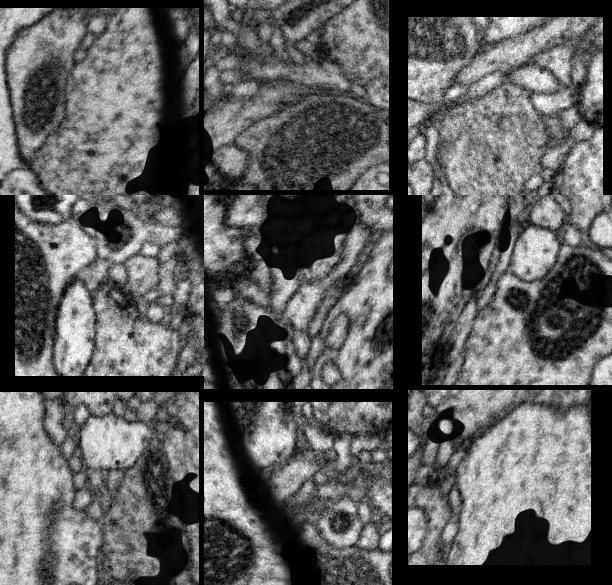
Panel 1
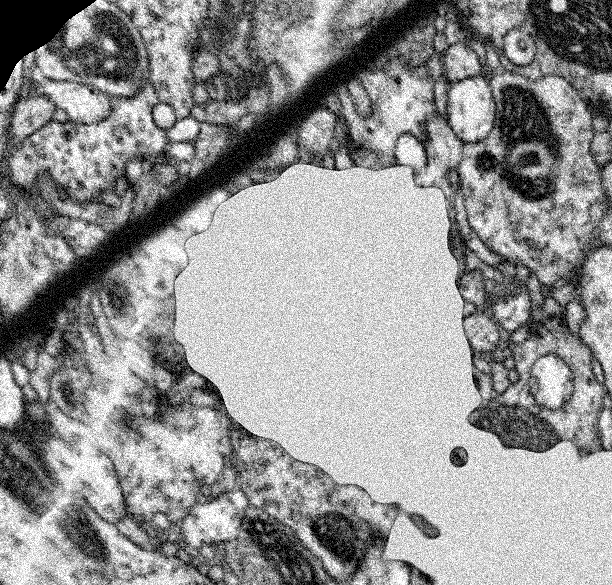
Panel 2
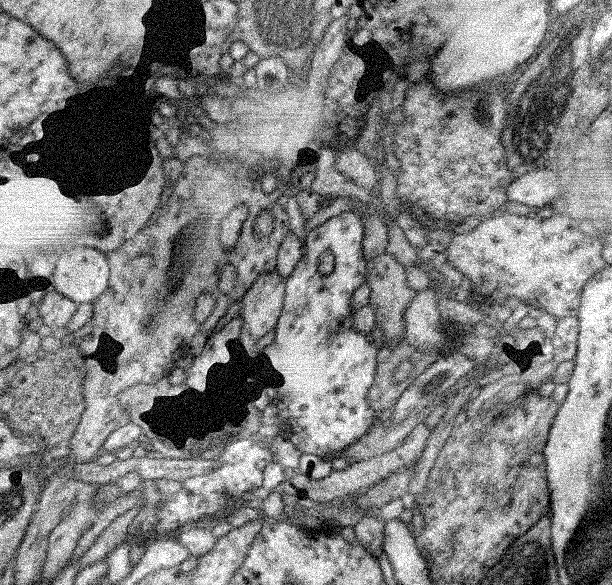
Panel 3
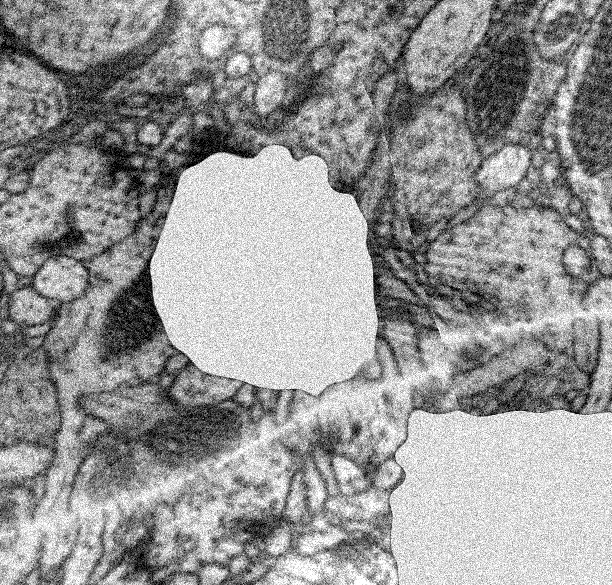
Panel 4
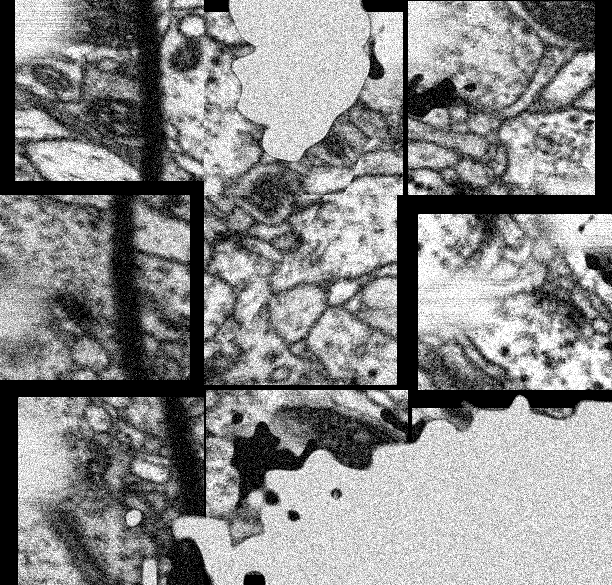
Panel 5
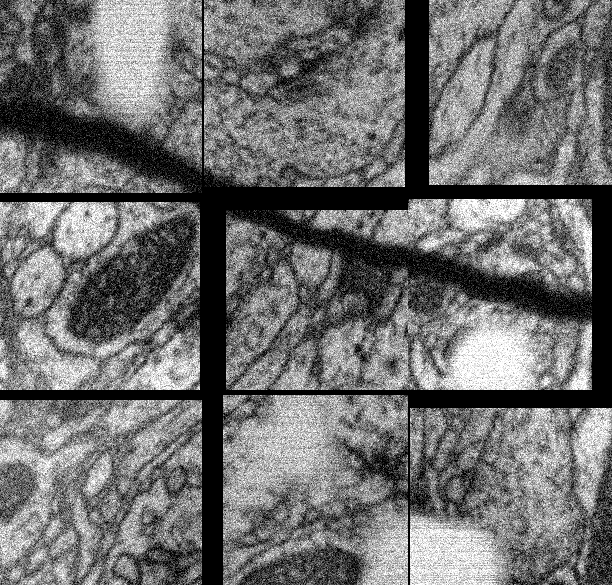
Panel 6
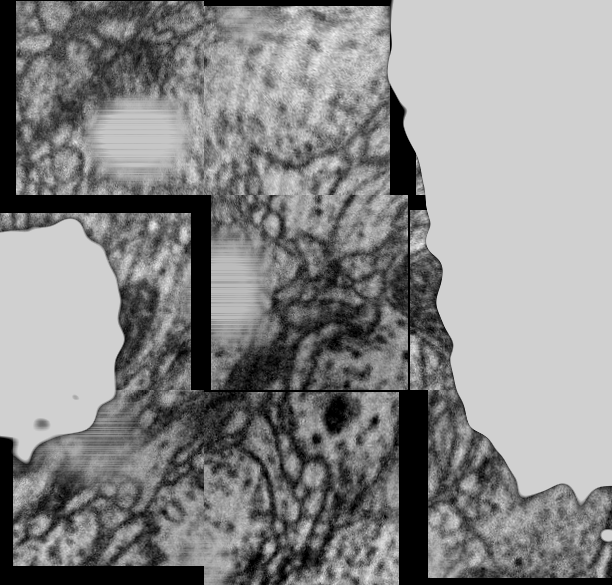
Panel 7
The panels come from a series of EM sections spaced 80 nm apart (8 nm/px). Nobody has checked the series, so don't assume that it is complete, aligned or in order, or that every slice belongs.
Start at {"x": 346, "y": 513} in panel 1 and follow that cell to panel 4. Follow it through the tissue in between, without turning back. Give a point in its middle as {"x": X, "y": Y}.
{"x": 268, "y": 94}

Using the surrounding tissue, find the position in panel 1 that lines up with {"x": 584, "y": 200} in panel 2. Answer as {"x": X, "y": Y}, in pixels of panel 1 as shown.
{"x": 580, "y": 379}

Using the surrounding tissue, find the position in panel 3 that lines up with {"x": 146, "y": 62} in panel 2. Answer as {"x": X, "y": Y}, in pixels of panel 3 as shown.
{"x": 237, "y": 577}

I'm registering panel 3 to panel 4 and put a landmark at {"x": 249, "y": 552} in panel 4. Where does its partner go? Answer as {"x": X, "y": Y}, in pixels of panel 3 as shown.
{"x": 236, "y": 526}

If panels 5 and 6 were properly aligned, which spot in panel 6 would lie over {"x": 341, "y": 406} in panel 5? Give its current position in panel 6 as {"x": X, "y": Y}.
{"x": 190, "y": 275}

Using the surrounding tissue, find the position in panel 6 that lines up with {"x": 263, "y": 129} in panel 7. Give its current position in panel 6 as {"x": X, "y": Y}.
{"x": 299, "y": 155}

